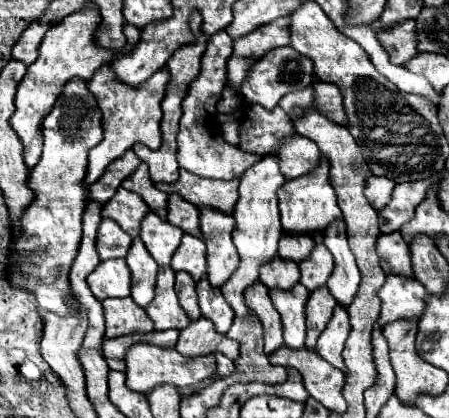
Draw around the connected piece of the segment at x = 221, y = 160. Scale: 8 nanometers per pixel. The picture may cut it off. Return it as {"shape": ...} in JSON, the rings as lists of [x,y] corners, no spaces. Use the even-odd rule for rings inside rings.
{"shape":[[[225,31],[209,37],[207,49],[201,57],[201,71],[197,79],[193,79],[193,83],[189,85],[189,91],[183,99],[181,129],[177,133],[177,145],[179,145],[177,161],[179,161],[179,167],[189,169],[191,173],[197,173],[199,177],[209,177],[209,179],[241,177],[249,165],[261,159],[255,153],[247,153],[235,145],[229,145],[221,134],[213,134],[211,127],[207,125],[207,119],[215,113],[215,105],[225,87],[225,63],[231,55],[231,49],[233,49],[233,39]]]}

